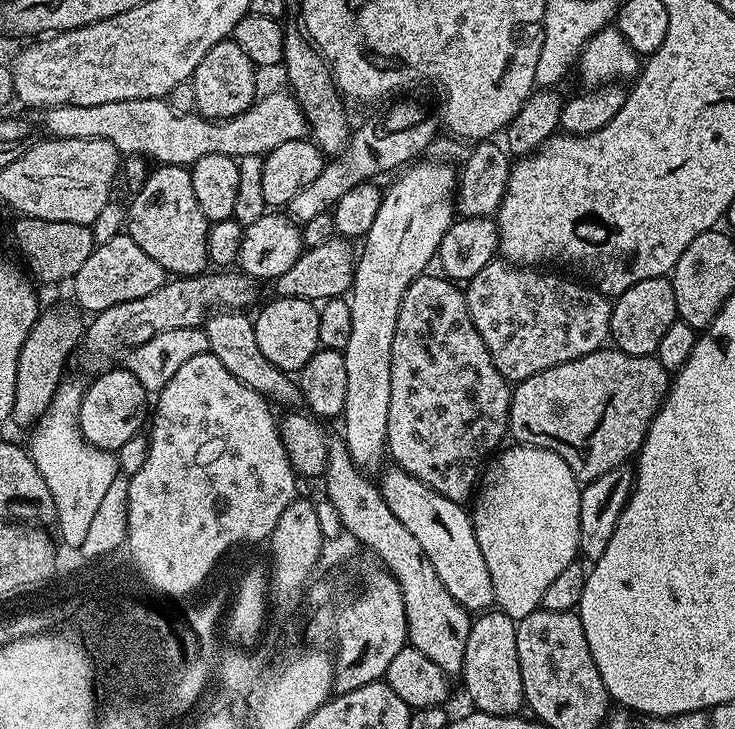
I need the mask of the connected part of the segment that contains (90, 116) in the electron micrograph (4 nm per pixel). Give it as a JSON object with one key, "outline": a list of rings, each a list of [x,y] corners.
{"outline":[[[291,91],[268,92],[259,97],[245,112],[229,120],[208,120],[191,111],[180,113],[171,108],[167,99],[102,102],[102,106],[63,104],[43,109],[45,133],[55,139],[102,138],[110,142],[125,157],[141,156],[157,165],[190,166],[206,154],[227,156],[267,156],[282,142],[294,142],[309,135],[308,123],[300,103]]]}

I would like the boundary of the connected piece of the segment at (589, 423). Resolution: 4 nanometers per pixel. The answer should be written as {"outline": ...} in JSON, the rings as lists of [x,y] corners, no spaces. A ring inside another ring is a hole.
{"outline":[[[605,346],[519,381],[512,388],[508,431],[517,445],[545,448],[564,458],[580,482],[602,478],[606,470],[629,463],[639,453],[650,422],[668,396],[669,383],[670,373],[655,355],[635,356],[615,346]]]}

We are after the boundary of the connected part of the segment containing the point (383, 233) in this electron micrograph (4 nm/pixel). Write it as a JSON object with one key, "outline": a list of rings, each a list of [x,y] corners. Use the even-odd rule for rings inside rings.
{"outline":[[[424,162],[405,167],[386,188],[374,226],[362,238],[364,249],[361,252],[359,249],[347,297],[350,338],[342,349],[346,362],[342,439],[356,467],[368,474],[381,467],[380,459],[385,459],[388,446],[390,354],[394,350],[394,330],[398,326],[402,298],[411,284],[429,271],[428,263],[437,259],[442,238],[454,219],[457,169],[448,164],[420,163]]]}

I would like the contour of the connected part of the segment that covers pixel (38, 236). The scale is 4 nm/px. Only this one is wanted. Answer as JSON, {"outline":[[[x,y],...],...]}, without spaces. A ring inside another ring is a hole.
{"outline":[[[29,216],[16,218],[12,224],[12,244],[20,255],[19,263],[30,273],[33,281],[56,284],[59,280],[71,281],[94,247],[93,229],[78,222],[50,222]]]}

